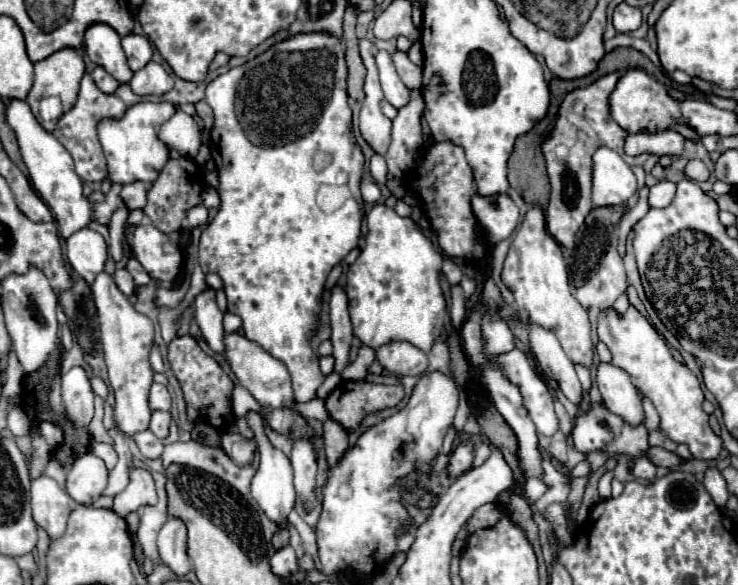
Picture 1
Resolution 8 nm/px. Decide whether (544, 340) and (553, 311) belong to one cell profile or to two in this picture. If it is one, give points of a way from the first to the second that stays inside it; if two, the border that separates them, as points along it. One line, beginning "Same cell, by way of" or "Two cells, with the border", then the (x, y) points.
Two cells, with the border (526, 324), (538, 325), (539, 327), (551, 330), (557, 336), (565, 353), (574, 364)

